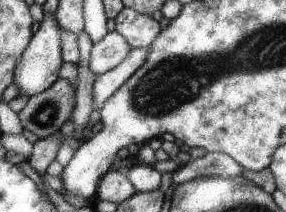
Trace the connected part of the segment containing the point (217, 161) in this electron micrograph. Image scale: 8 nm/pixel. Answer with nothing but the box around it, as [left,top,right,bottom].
[173,152,244,186]

